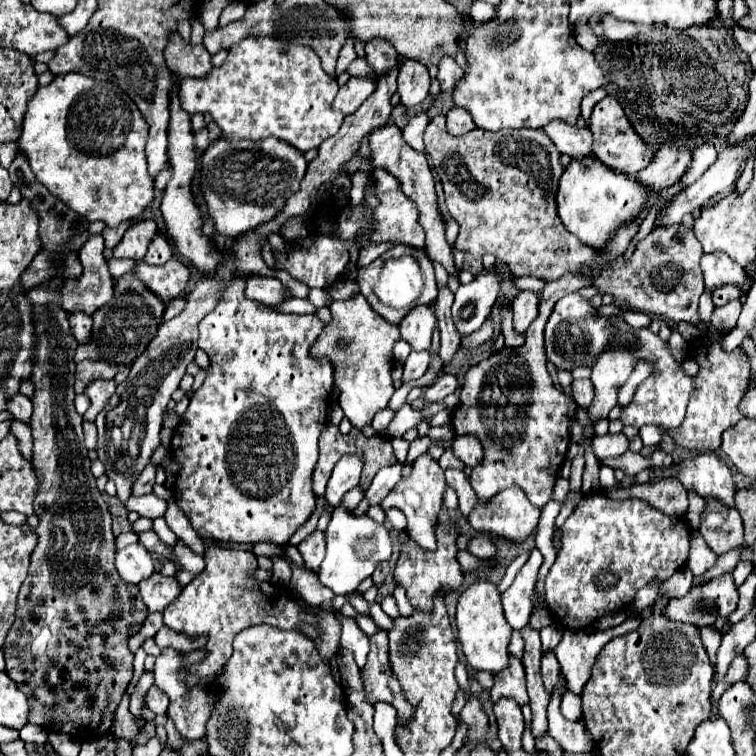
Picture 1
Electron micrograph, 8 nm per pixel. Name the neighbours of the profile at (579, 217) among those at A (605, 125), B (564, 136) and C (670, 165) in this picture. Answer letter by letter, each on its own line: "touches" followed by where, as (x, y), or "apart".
A: touches (611, 167)
B: touches (581, 158)
C: touches (646, 184)

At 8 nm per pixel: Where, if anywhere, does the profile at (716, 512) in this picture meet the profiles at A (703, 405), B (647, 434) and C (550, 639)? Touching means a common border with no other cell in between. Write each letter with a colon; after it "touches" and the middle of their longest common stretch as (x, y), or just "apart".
A: apart
B: apart
C: apart

